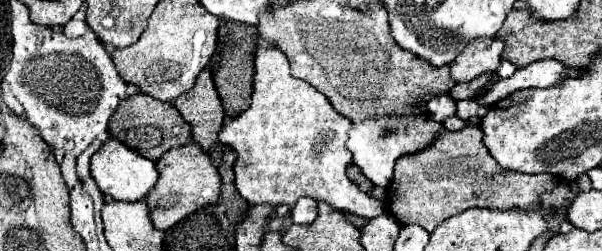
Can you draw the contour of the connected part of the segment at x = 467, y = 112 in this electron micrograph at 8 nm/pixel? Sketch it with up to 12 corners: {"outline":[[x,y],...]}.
{"outline":[[457,101],[457,117],[463,121],[479,117],[485,105],[471,101]]}

